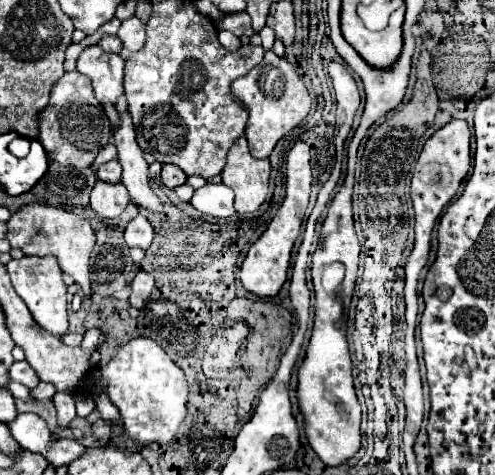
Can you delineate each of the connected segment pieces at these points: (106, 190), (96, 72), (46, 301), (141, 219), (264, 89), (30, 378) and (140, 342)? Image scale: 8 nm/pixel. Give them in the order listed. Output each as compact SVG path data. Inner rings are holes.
M97 180L97 184L91 190L91 208L101 218L117 218L127 204L127 190L123 190L121 182L111 184Z
M89 46L77 60L77 70L91 78L95 98L101 104L117 106L123 96L123 66L125 60L119 54L107 54L99 46Z
M23 256L21 260L11 260L7 264L11 284L15 292L23 298L31 310L35 322L55 336L67 332L67 286L63 282L63 272L55 256Z
M139 214L125 228L125 242L129 248L147 250L151 246L151 240L153 240L153 226L149 224L149 220L145 216Z
M265 52L265 58L255 70L245 74L243 78L235 80L231 84L237 98L243 98L243 104L247 106L249 120L245 128L245 136L251 148L251 154L255 158L269 158L275 144L295 126L303 122L303 118L311 110L311 96L301 80L301 76L295 72L295 66L289 64L285 58L279 58L275 52Z
M15 362L9 368L9 378L15 382L21 382L27 388L35 388L39 384L39 378L35 378L35 370L31 370L31 366L27 366L27 362Z
M133 338L97 376L107 384L107 394L119 408L127 434L139 444L169 444L187 414L187 382L183 370L149 338Z

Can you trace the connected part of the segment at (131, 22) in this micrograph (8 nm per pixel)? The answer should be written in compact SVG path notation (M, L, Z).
M131 16L129 20L121 22L117 36L123 40L123 56L127 58L145 44L145 26L137 16Z

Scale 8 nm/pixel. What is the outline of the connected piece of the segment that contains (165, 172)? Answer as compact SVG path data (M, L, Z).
M165 164L163 166L161 182L167 188L177 188L177 186L185 184L185 180L187 180L187 174L183 174L183 170L179 170L179 166L173 166L173 164Z

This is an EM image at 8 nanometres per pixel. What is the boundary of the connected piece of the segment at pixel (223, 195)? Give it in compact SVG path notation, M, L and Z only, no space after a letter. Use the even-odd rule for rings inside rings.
M207 182L203 188L195 190L191 198L191 206L203 214L209 214L215 218L227 218L235 214L233 196L235 196L233 190L223 182L221 184Z

